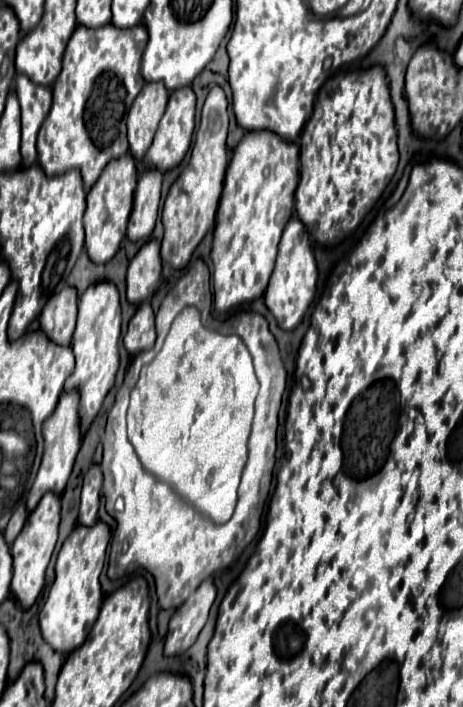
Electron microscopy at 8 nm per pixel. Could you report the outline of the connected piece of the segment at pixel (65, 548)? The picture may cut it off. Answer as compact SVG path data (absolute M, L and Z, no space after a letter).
M98 521L92 527L76 525L76 529L64 541L58 559L56 559L56 579L50 587L48 599L40 609L40 629L44 639L52 649L70 653L80 647L90 633L102 605L102 587L100 573L106 561L106 547L110 541L110 527L104 521Z

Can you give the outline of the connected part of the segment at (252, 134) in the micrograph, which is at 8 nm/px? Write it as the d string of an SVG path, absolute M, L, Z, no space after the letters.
M262 129L248 131L232 153L210 255L214 263L214 307L220 313L258 299L266 291L282 229L294 211L300 165L298 151L296 143L284 141L276 133Z

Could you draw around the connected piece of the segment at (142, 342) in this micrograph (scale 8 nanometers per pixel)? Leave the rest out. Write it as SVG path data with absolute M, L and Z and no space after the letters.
M144 301L138 311L134 313L134 317L128 321L128 329L126 335L122 337L124 347L130 355L136 355L144 349L152 349L156 339L156 331L154 331L154 311L150 307L148 301Z

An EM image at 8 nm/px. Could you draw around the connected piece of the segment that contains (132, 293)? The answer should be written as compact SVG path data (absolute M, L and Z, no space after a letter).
M156 239L146 241L140 251L132 257L126 271L126 297L130 303L138 305L148 299L160 279L160 243Z

